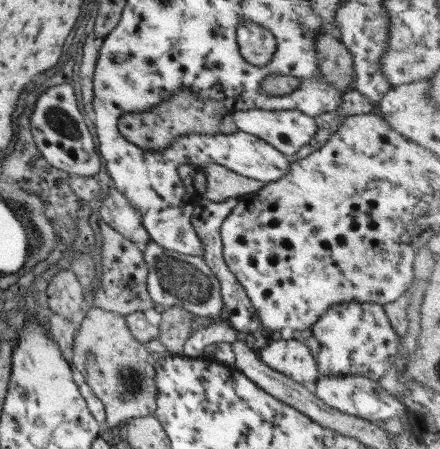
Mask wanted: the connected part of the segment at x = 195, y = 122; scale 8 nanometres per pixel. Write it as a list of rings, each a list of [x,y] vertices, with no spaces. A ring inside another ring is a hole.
[[[179,90],[167,99],[163,99],[157,106],[151,106],[151,110],[143,112],[125,113],[119,119],[119,133],[128,142],[145,150],[163,150],[175,143],[175,138],[184,137],[187,134],[231,134],[238,130],[235,120],[231,117],[233,109],[226,101],[217,101],[211,98],[199,98],[193,90]]]

